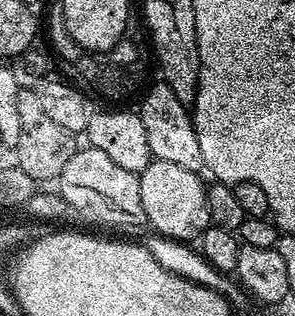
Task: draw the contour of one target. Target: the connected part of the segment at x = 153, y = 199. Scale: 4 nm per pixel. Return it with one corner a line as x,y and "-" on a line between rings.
153,159
139,173
139,201
145,214
144,222
150,223
152,230
165,238
178,241
196,240
207,227
209,220
209,199
205,196
205,187
201,184
202,176
195,171
183,169
183,165
171,165
171,161

